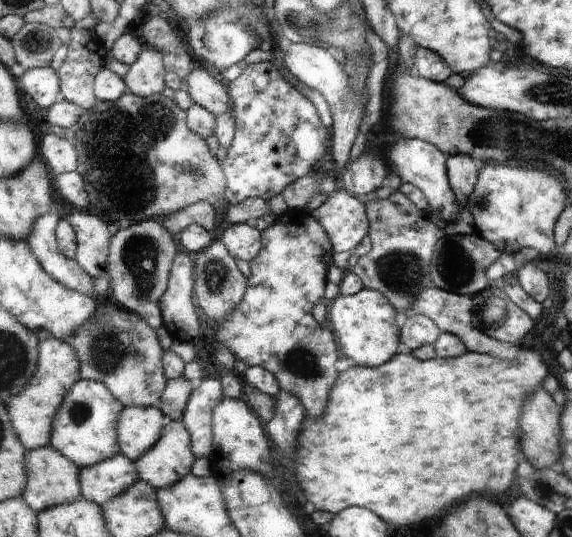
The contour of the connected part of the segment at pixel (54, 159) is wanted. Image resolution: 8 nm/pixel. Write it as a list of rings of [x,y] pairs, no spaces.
[[[48,134],[42,142],[42,156],[50,163],[50,168],[54,170],[56,176],[78,170],[80,156],[76,145],[70,140],[64,140],[58,134]]]

